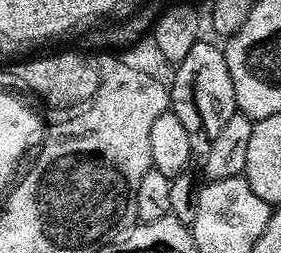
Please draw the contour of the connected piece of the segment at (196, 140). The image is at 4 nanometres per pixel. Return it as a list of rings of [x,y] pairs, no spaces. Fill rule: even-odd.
[[[199,40],[191,48],[191,52],[187,52],[187,56],[181,62],[176,63],[174,70],[177,71],[173,74],[173,82],[171,81],[171,112],[179,116],[179,120],[183,120],[183,129],[187,131],[187,140],[191,140],[194,155],[204,156],[215,144],[227,120],[231,120],[231,116],[238,113],[235,84],[227,68],[224,49],[216,41],[202,42]]]

